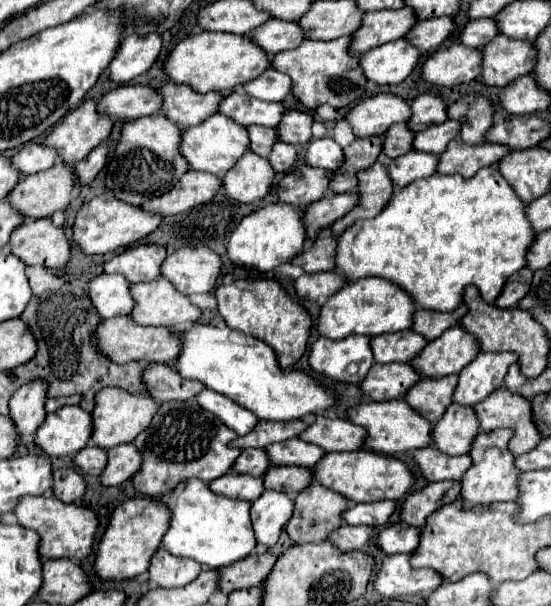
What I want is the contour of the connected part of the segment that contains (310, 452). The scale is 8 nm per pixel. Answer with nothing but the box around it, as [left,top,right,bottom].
[266,439,326,467]

